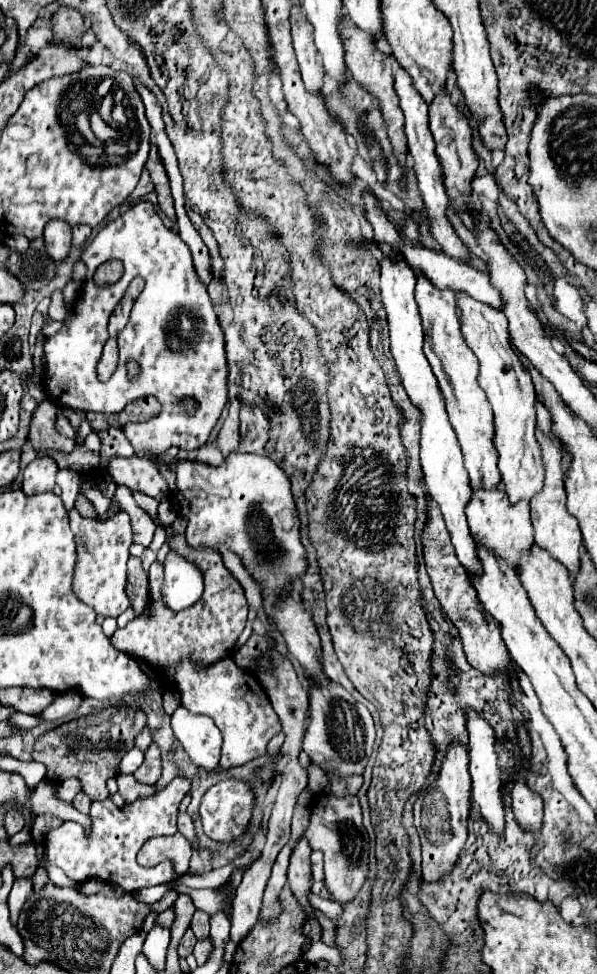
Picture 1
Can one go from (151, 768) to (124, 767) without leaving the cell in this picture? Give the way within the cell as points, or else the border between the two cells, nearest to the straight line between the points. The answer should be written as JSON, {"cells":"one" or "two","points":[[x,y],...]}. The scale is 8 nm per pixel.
{"cells":"two","points":[[133,775],[134,771],[137,771],[141,767],[141,764],[144,760],[144,753]]}

